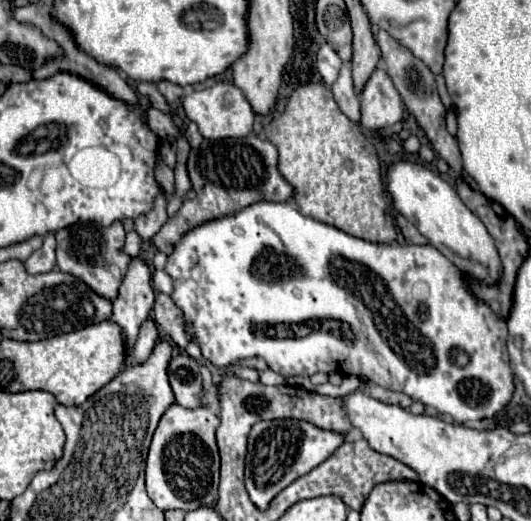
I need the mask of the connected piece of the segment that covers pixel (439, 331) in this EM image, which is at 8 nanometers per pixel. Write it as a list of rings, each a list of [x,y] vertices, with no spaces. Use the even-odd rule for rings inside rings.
[[[258,201],[252,203],[232,215],[224,215],[218,219],[204,221],[202,225],[190,229],[180,237],[180,241],[174,245],[174,251],[168,255],[168,263],[164,269],[174,285],[174,291],[170,299],[174,305],[184,313],[184,331],[190,339],[196,341],[196,345],[202,351],[202,359],[218,369],[226,369],[232,363],[238,363],[242,359],[250,357],[262,357],[270,365],[272,371],[280,373],[284,379],[302,375],[310,377],[318,371],[330,373],[330,363],[334,363],[344,375],[358,377],[362,381],[372,381],[380,387],[402,391],[412,401],[418,401],[426,407],[434,407],[442,415],[450,415],[458,423],[466,421],[478,421],[486,417],[494,417],[498,411],[502,411],[514,391],[514,375],[508,361],[506,351],[506,321],[498,319],[494,311],[486,305],[482,305],[478,299],[474,299],[464,283],[464,277],[456,265],[452,265],[438,249],[432,245],[398,245],[398,243],[370,243],[358,237],[352,237],[332,225],[326,225],[322,221],[316,221],[312,217],[302,215],[294,203],[272,203],[272,201]],[[452,349],[462,349],[468,355],[468,365],[460,367],[452,359]]]

